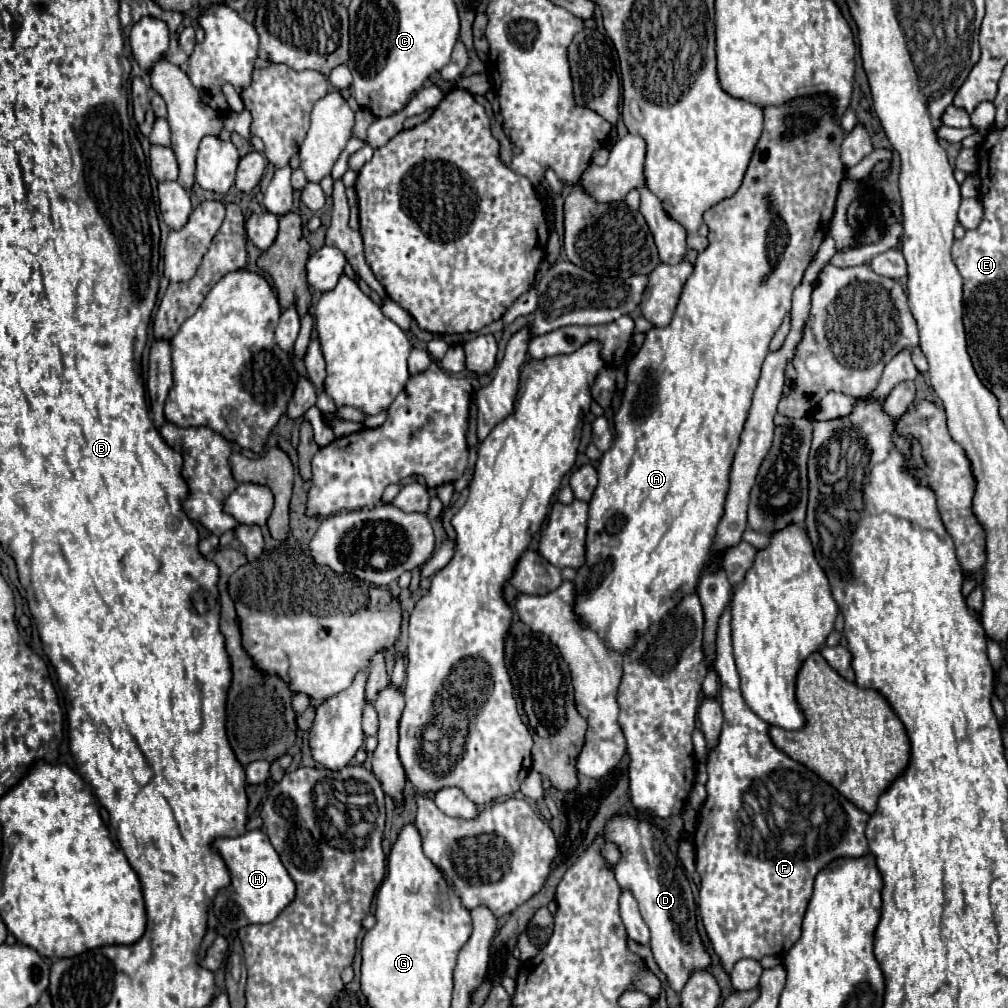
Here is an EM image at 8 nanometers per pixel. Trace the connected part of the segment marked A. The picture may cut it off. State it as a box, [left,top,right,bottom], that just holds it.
[573,98,845,654]

